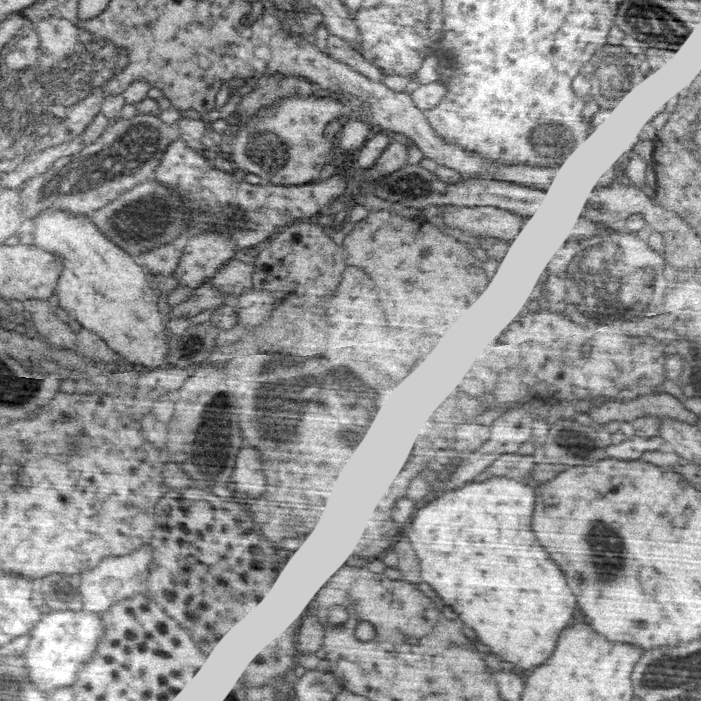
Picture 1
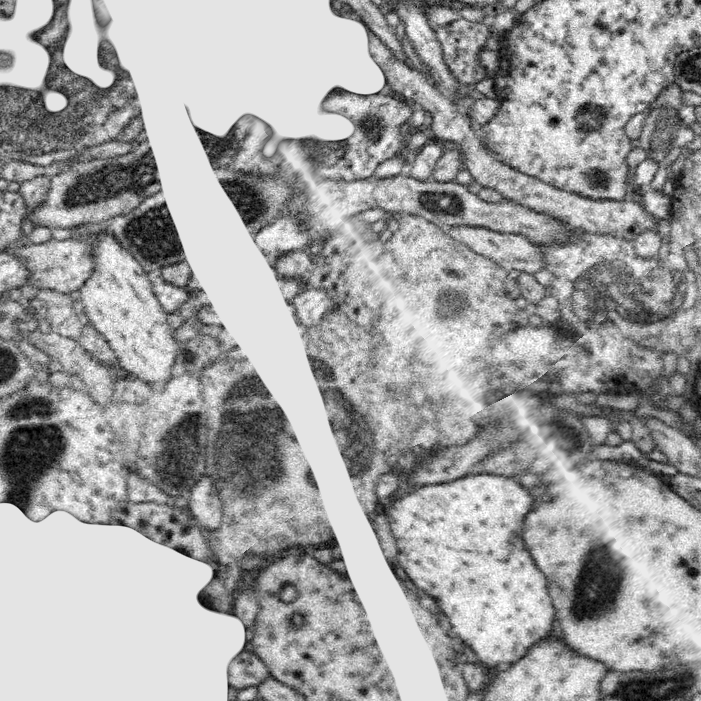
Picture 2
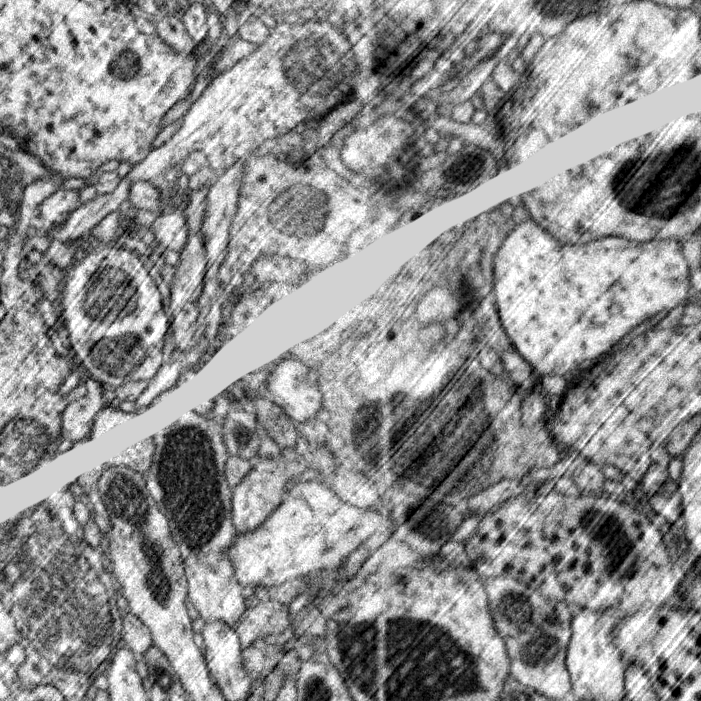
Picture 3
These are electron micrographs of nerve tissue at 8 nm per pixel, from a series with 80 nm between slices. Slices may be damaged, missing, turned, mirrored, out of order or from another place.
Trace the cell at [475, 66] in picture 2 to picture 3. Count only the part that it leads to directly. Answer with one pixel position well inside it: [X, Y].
[54, 210]

